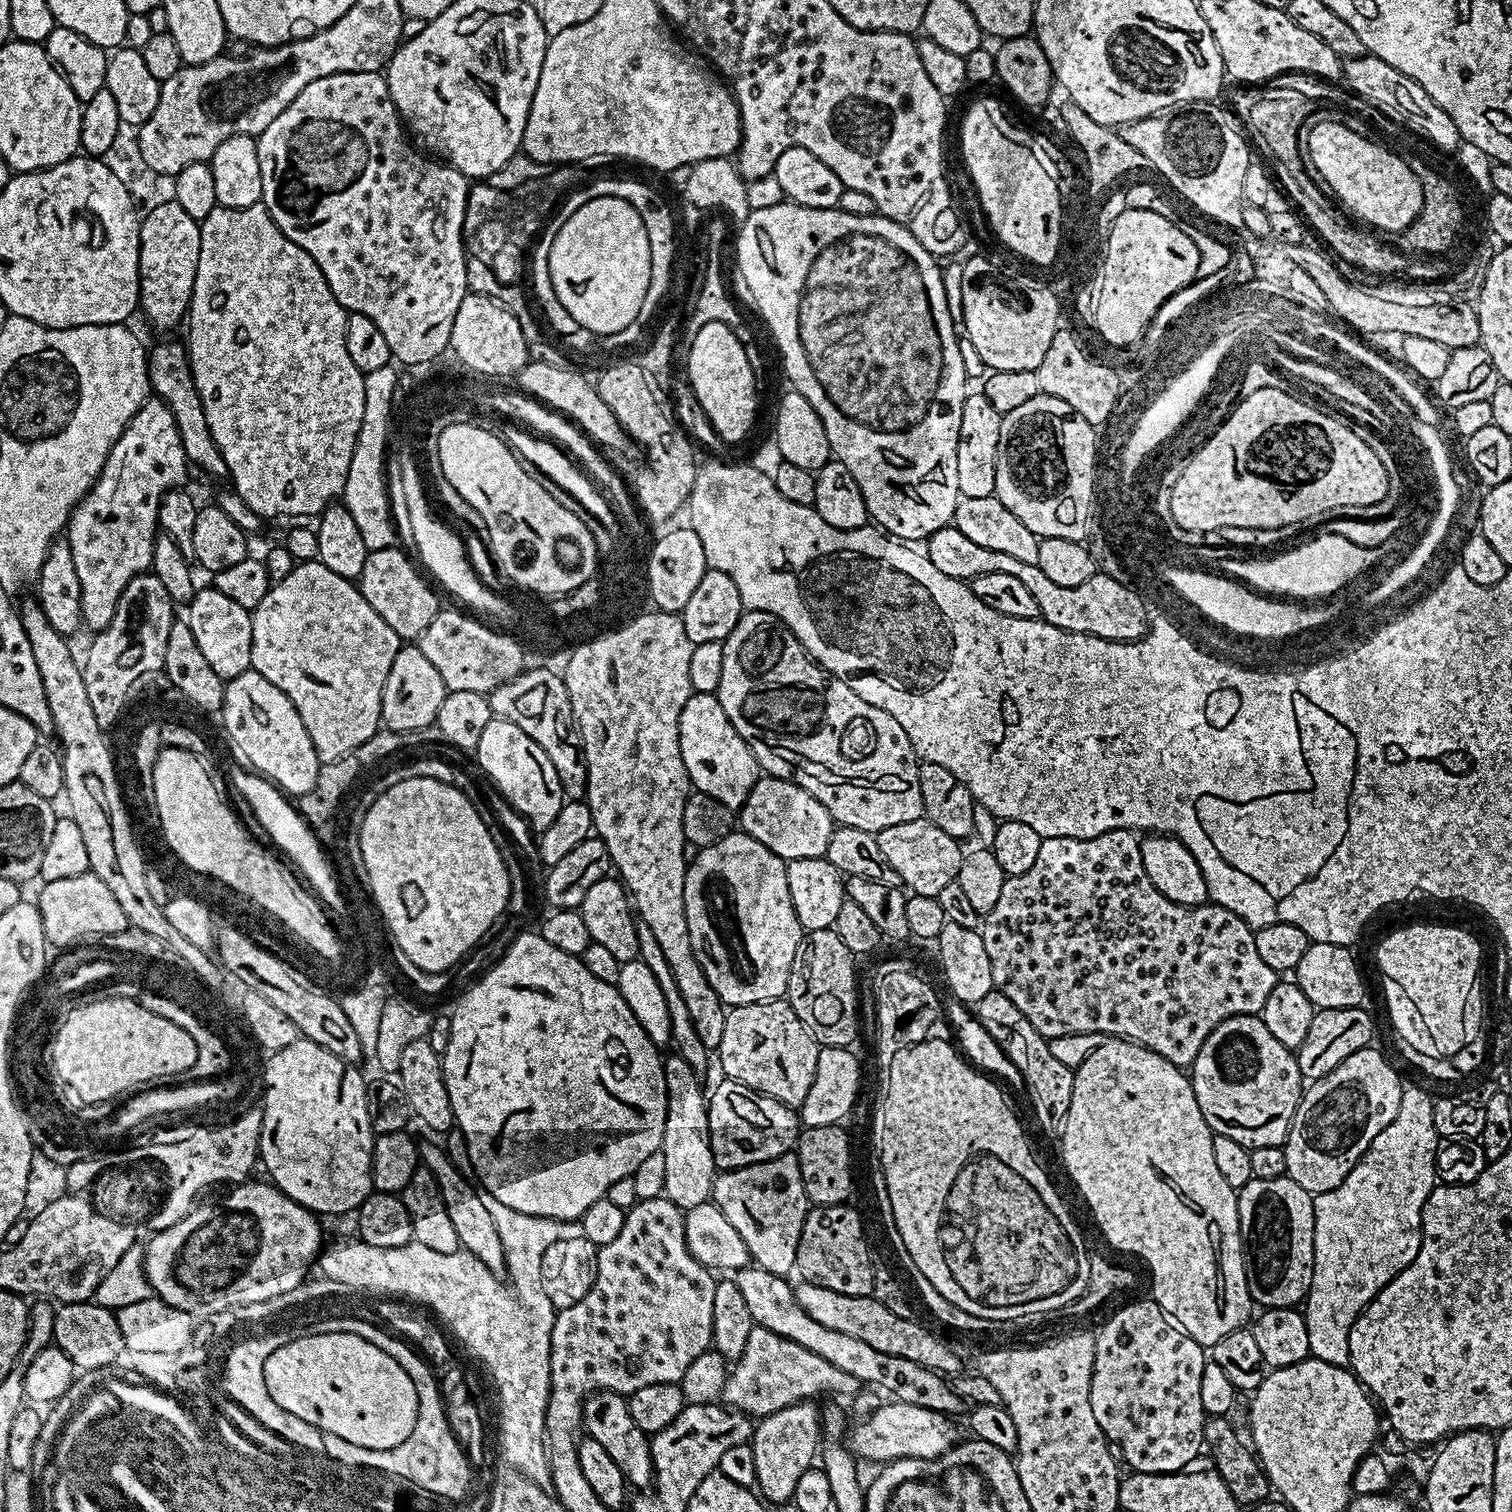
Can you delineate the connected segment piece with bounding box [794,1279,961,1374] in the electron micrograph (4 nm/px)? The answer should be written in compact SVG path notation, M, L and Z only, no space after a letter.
M801 1279L799 1283L794 1288L798 1306L806 1314L810 1314L814 1322L826 1326L826 1330L851 1334L852 1337L874 1346L874 1350L882 1350L882 1354L910 1358L910 1362L918 1362L918 1366L926 1366L931 1372L956 1374L961 1371L959 1358L930 1329L923 1328L919 1319L898 1317L872 1295L838 1294L838 1290L826 1290L826 1286L812 1284L806 1279Z

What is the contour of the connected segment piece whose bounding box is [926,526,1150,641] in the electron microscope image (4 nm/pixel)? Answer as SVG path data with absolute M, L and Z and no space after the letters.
M949 526L938 530L926 541L926 554L942 574L950 574L950 578L958 578L970 582L978 574L1014 574L1021 582L1026 582L1026 590L1034 594L1038 602L1040 616L1062 630L1070 630L1078 634L1090 634L1107 640L1140 640L1149 630L1150 615L1145 597L1132 588L1122 586L1105 572L1097 571L1096 575L1086 578L1078 586L1058 586L1042 574L1037 564L1018 562L1018 558L1010 554L1002 554L999 550L986 550L986 546L977 546L970 542L962 530Z

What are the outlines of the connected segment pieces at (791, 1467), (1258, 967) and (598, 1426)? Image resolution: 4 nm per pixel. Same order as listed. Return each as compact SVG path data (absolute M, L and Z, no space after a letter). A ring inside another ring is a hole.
M805 1402L786 1406L786 1410L778 1410L763 1417L752 1429L750 1443L754 1450L756 1488L769 1505L784 1504L787 1500L789 1503L795 1497L798 1478L802 1478L802 1474L806 1474L817 1459L822 1444L821 1409L814 1405L815 1403Z
M1130 828L1110 830L1106 834L1098 834L1098 838L1085 840L1041 839L1034 866L1030 866L1026 874L1007 877L994 910L983 917L982 935L986 954L990 958L992 986L995 991L1006 994L1006 998L1010 998L1010 1002L1014 1002L1014 1006L1026 1014L1026 1022L1030 1022L1030 1026L1034 1026L1034 1030L1038 1030L1038 1034L1042 1034L1047 1041L1074 1034L1117 1036L1154 1050L1154 1054L1162 1054L1166 1062L1181 1070L1188 1070L1191 1069L1194 1058L1198 1058L1202 1042L1210 1038L1210 1030L1214 1030L1214 1026L1226 1022L1226 1018L1255 1016L1262 1010L1262 1006L1266 1006L1266 998L1270 998L1270 990L1274 990L1278 974L1270 970L1266 962L1262 962L1258 946L1254 946L1256 933L1245 920L1238 918L1238 914L1226 910L1221 904L1211 902L1198 906L1182 906L1178 902L1170 902L1170 898L1166 898L1162 890L1150 882L1150 874L1146 874L1146 866L1142 866L1140 842L1141 837Z
M601 1390L591 1393L584 1401L583 1431L590 1438L594 1438L594 1442L598 1442L606 1449L606 1454L610 1454L610 1459L618 1465L618 1470L622 1470L625 1481L633 1489L647 1489L644 1487L647 1484L649 1487L654 1480L649 1433L638 1430L638 1422L634 1422L634 1418L630 1414L627 1399L619 1391L617 1391L618 1393L612 1391Z

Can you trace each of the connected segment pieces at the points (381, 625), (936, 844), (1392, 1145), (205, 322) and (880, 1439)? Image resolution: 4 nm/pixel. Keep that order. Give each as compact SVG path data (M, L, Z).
M319 559L306 560L297 563L286 574L286 578L275 581L269 587L266 598L258 602L258 606L251 609L252 613L252 666L251 671L262 674L266 682L274 682L290 702L294 702L294 710L298 710L298 718L302 718L302 726L306 726L306 734L310 734L310 742L314 742L314 750L318 754L321 764L334 763L335 760L350 755L357 748L362 746L367 739L370 739L377 731L382 728L380 711L382 710L382 690L386 686L386 674L390 674L390 666L394 666L394 658L400 652L402 641L378 614L374 614L374 606L366 602L366 598L360 593L359 587L353 581L342 578L334 574L326 565L320 563Z
M927 818L914 822L902 822L902 826L890 826L875 833L876 841L886 862L898 870L901 885L917 896L934 896L954 883L966 852L961 841L955 840L946 830L938 830Z
M1407 1085L1400 1099L1398 1114L1394 1122L1386 1126L1370 1142L1366 1154L1346 1174L1344 1184L1334 1190L1317 1192L1314 1202L1314 1278L1302 1304L1308 1350L1315 1359L1330 1362L1339 1368L1347 1365L1350 1358L1350 1326L1354 1326L1362 1310L1385 1288L1406 1266L1418 1258L1422 1246L1422 1210L1426 1198L1430 1198L1438 1183L1436 1174L1436 1142L1434 1130L1433 1093L1418 1085Z
M261 202L254 206L246 206L245 208L221 208L217 206L208 217L200 221L200 249L198 250L198 274L194 278L194 290L192 291L192 307L188 310L186 317L186 328L188 324L188 340L186 339L186 351L188 353L188 365L192 371L194 378L194 386L198 390L198 398L202 398L202 406L206 410L206 422L210 425L210 434L214 434L214 442L218 446L218 450L224 455L224 461L228 467L228 476L232 480L231 487L242 498L242 501L261 518L268 516L312 516L319 517L320 513L333 503L337 498L343 497L344 487L346 486L346 478L350 470L350 458L354 454L354 446L356 439L360 433L362 426L362 410L366 410L366 386L364 385L364 373L358 370L358 366L354 366L350 354L346 351L346 322L348 321L348 311L338 302L338 298L334 298L334 294L330 290L330 286L326 286L326 278L322 274L322 270L318 270L318 262L314 262L314 258L310 258L310 254L306 254L306 250L302 250L302 246L298 246L294 242L290 242L290 238L286 238L286 234L282 234L282 230L278 230L278 226L274 222L274 218L270 218L270 214L266 210L266 206Z
M884 1402L868 1418L859 1421L855 1425L856 1429L851 1429L846 1444L852 1455L861 1461L891 1462L902 1458L938 1458L955 1448L958 1443L956 1424L952 1420L955 1419L949 1418L945 1413L926 1410L922 1406Z

